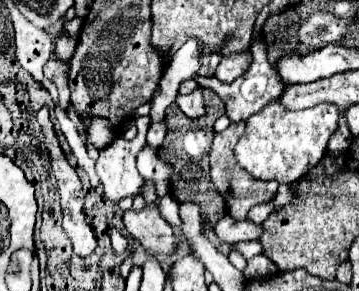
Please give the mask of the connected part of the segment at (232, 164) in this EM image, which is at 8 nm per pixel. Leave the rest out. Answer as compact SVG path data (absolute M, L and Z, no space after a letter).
M244 122L238 124L230 124L224 132L214 136L214 144L210 148L210 172L212 172L212 180L218 186L218 190L224 190L224 204L226 204L226 212L236 218L236 220L246 220L246 212L262 202L270 202L276 192L278 192L278 184L276 182L262 182L252 178L238 162L234 156L234 146L240 140L244 132Z

